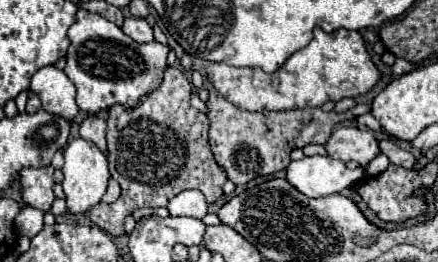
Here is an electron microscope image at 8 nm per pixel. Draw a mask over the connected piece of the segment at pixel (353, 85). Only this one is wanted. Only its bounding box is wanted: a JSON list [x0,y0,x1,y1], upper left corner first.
[206,27,380,111]

